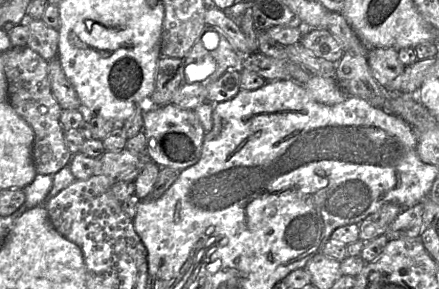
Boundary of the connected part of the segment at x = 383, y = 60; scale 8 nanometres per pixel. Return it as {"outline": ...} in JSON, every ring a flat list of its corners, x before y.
{"outline":[[369,48,366,58,375,80,387,90,392,90,391,83,404,72,406,67,399,60,398,50]]}

